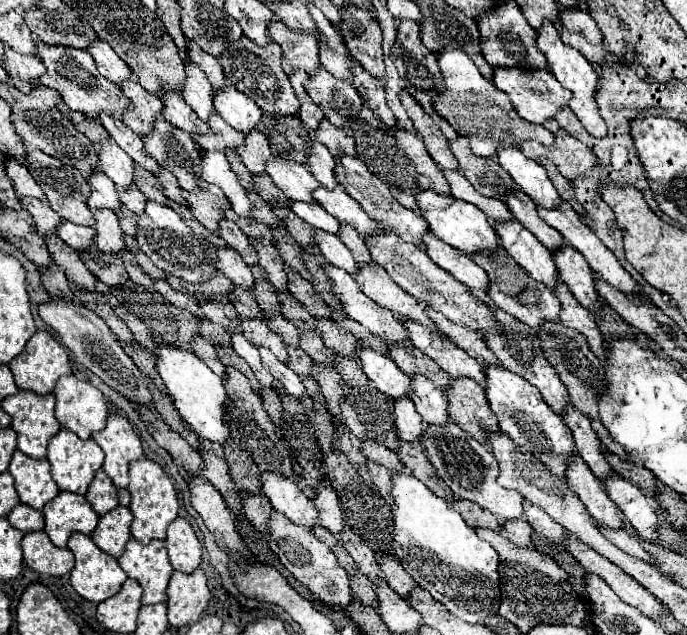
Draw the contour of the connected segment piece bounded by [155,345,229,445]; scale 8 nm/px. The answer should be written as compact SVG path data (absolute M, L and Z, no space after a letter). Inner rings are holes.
M157 345L155 369L161 375L167 393L171 395L183 421L187 421L197 435L217 445L223 445L229 439L229 427L223 421L223 413L227 409L227 393L223 387L223 379L215 375L193 351L177 349L173 345Z

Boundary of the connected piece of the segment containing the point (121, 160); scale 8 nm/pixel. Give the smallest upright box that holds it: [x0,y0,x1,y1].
[97,141,133,189]

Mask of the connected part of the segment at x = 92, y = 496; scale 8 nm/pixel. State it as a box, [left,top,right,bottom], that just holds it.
[87,469,119,515]

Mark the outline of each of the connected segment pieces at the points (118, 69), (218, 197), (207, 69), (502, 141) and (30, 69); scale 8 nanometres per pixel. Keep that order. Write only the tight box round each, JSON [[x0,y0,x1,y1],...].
[[87,39,131,83],[183,181,229,233],[187,43,227,89],[433,49,553,157],[1,47,45,93]]

